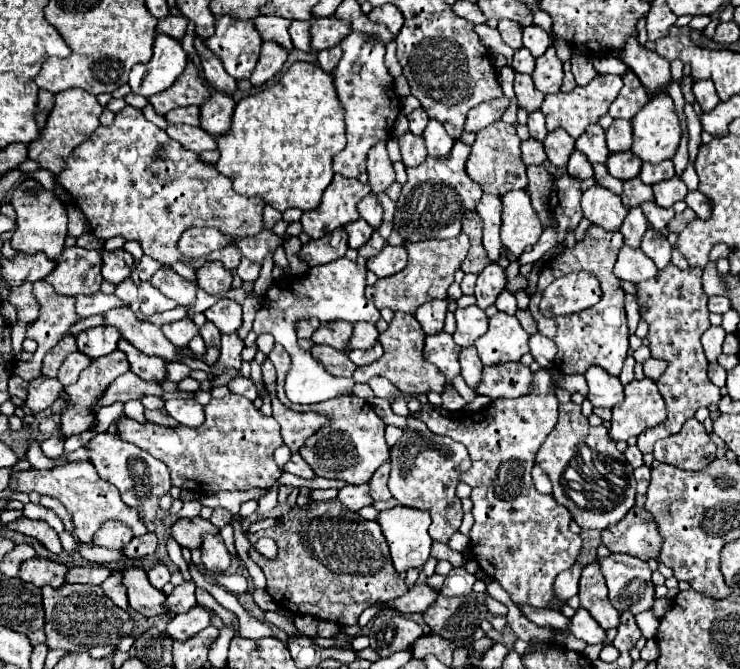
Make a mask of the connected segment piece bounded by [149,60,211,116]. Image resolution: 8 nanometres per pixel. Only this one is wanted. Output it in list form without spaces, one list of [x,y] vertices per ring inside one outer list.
[[[189,60],[185,74],[181,74],[181,78],[177,78],[177,82],[173,82],[169,90],[161,94],[153,94],[149,102],[157,114],[165,116],[169,110],[179,108],[179,106],[193,106],[193,104],[201,106],[209,96],[211,92],[201,82],[197,74],[197,66],[193,64],[193,60]]]

